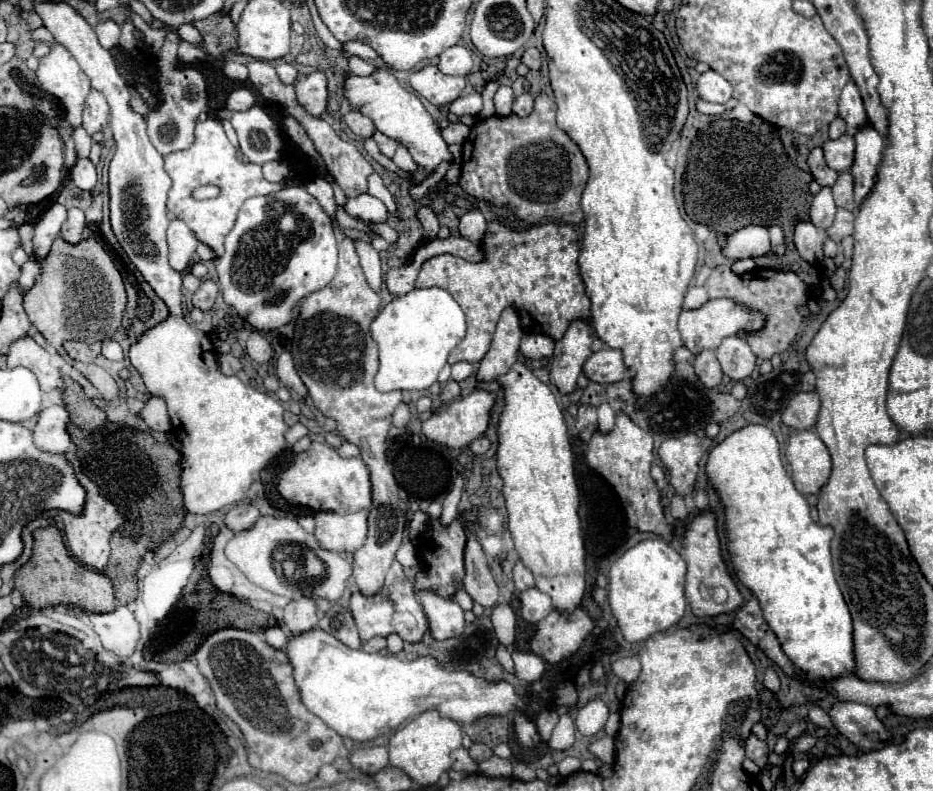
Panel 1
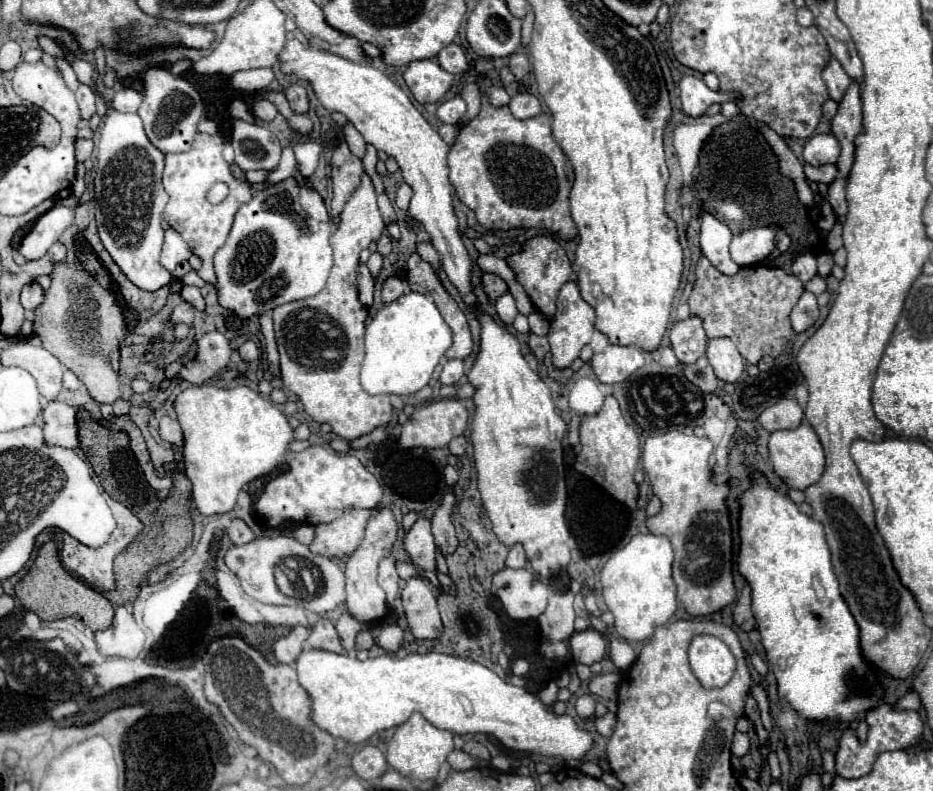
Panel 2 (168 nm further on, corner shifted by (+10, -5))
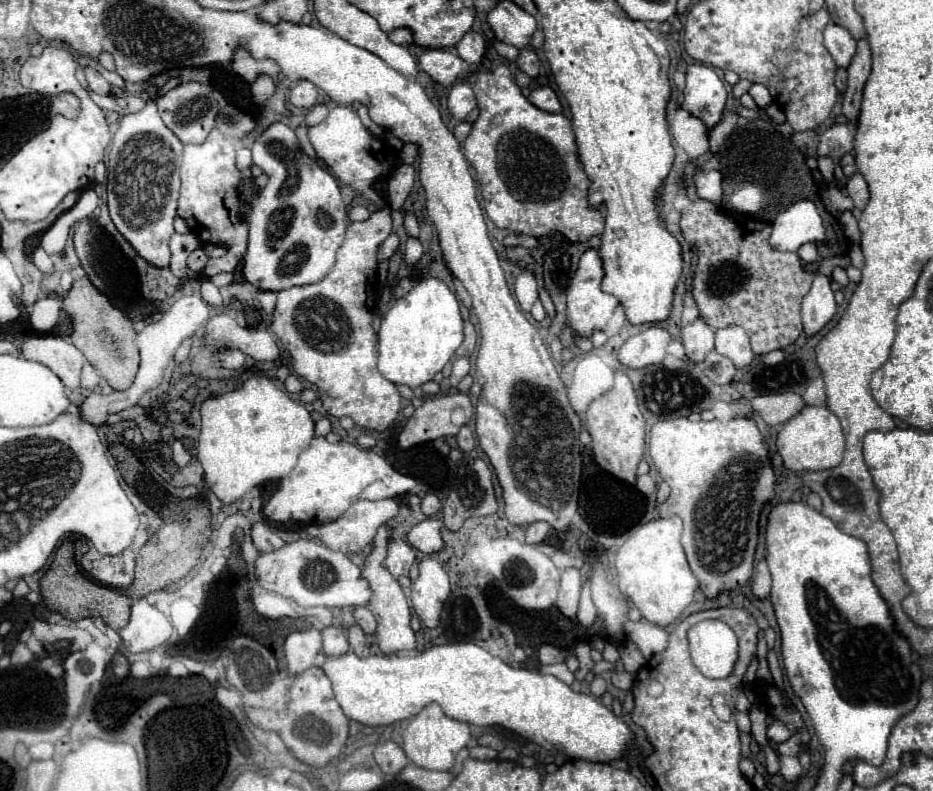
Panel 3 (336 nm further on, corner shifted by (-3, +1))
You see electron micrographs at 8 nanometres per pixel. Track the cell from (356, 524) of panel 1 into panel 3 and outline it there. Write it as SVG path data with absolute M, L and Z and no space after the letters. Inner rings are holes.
M380 499L380 501L356 501L354 505L350 505L350 509L346 509L346 513L342 517L338 517L336 521L324 523L324 525L310 525L310 537L324 541L330 549L334 551L342 551L342 553L358 553L362 551L366 545L372 543L376 531L386 525L392 517L396 517L398 513L398 503L394 499Z

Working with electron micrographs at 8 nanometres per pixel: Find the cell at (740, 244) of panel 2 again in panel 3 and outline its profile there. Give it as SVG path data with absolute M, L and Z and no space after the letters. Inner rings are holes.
M802 199L790 205L774 221L770 245L778 251L798 251L804 243L824 243L826 229L816 205Z

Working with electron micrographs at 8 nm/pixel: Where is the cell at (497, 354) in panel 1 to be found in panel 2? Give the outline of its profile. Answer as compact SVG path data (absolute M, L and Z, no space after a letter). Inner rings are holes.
M505 293L503 297L499 297L495 303L495 309L497 309L497 315L503 323L513 323L517 309L515 309L515 299L511 297L511 293Z

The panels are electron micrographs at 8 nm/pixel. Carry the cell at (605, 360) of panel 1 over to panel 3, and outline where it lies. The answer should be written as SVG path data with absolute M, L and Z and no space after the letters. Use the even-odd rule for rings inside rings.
M650 323L648 329L632 335L620 349L618 359L622 365L632 369L642 369L648 365L656 365L666 355L666 345L672 335L658 323Z

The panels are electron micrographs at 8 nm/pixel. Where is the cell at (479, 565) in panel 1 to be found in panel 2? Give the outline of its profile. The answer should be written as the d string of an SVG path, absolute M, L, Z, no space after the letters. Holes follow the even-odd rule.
M447 493L443 497L443 505L435 511L431 525L433 525L433 537L435 543L441 545L443 555L453 555L459 547L459 539L455 535L455 527L451 523L451 513L453 513L453 505L455 505L455 495Z

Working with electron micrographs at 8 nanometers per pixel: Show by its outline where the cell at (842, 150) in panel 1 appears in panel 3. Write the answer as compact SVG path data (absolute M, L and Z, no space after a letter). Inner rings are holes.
M848 123L832 125L830 129L824 131L818 143L818 155L832 157L834 161L850 153L852 149L854 149L854 129Z

